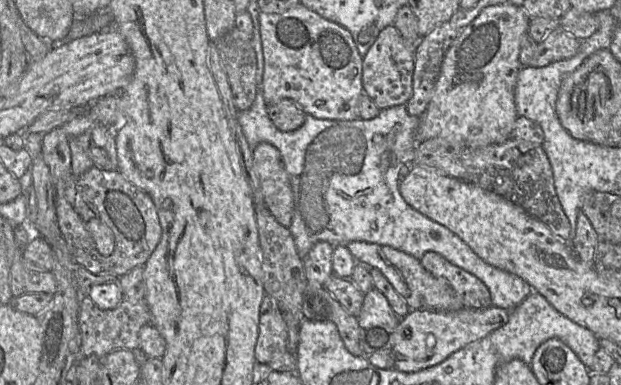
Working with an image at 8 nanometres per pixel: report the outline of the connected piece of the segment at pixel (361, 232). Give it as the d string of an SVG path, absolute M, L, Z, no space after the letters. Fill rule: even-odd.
M258 90L253 105L245 111L237 111L236 118L248 144L251 165L253 148L260 143L273 145L282 156L293 200L292 219L288 229L301 259L318 242L327 242L333 246L365 242L387 246L416 259L426 253L442 256L452 265L480 279L489 289L494 307L514 309L533 292L531 286L521 277L486 263L457 235L406 203L399 191L399 185L413 166L420 117L410 115L405 105L382 109L370 120L323 119L307 115L304 124L290 132L279 130L270 120L267 109L268 105Z

